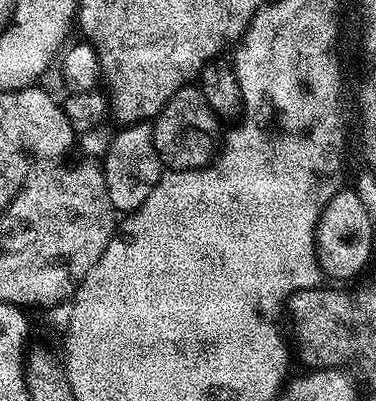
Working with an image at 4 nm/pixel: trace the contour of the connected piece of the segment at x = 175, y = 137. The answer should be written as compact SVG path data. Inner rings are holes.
M189 84L178 88L178 92L174 92L170 100L166 100L162 112L158 112L150 122L154 148L160 157L161 167L169 170L199 170L207 165L213 159L214 146L212 150L212 134L204 126L212 126L215 122L218 122L217 115L212 113L210 104L206 104L206 96L202 96L199 85Z

